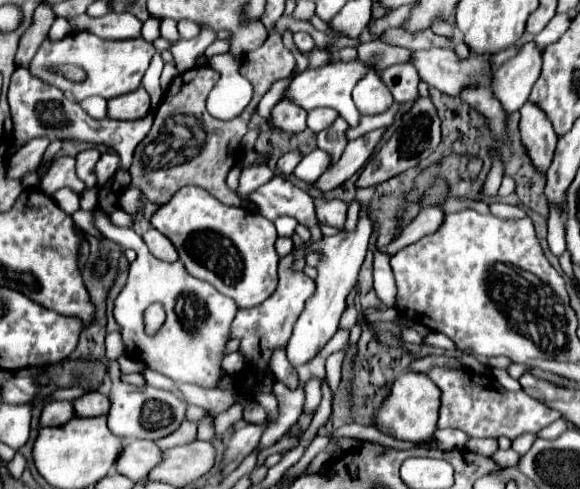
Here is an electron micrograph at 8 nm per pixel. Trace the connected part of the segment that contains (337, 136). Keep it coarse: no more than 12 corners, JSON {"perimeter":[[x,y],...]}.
{"perimeter":[[339,117],[317,133],[317,147],[331,155],[335,165],[343,155],[347,121]]}

